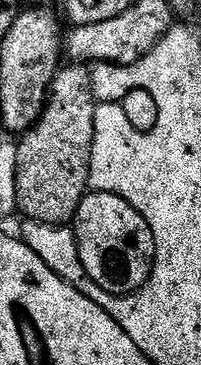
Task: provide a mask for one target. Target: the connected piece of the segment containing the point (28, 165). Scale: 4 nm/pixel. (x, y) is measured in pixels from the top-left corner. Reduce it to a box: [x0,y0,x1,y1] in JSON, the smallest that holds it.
[16,62,98,217]

